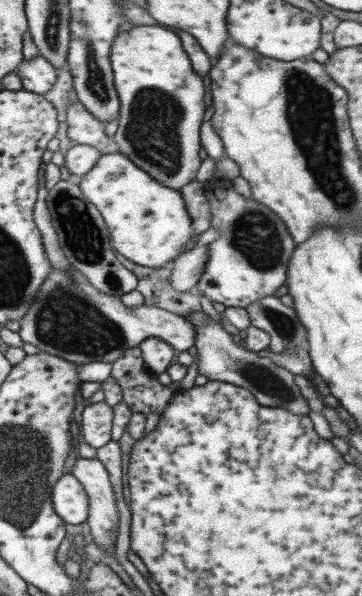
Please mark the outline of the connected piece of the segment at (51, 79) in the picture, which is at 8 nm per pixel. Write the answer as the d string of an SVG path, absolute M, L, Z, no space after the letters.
M41 54L33 60L23 60L17 68L21 78L22 90L45 95L49 93L57 82L56 68Z

